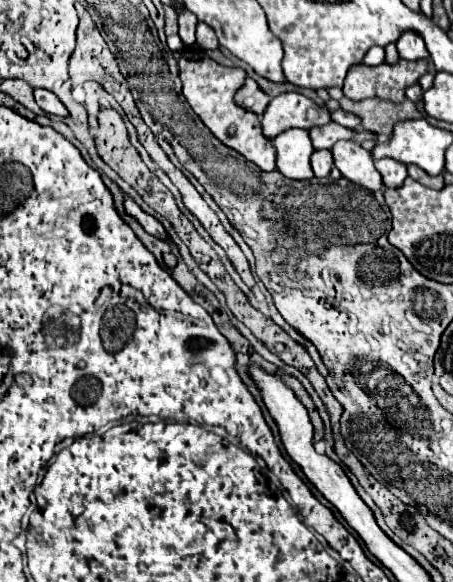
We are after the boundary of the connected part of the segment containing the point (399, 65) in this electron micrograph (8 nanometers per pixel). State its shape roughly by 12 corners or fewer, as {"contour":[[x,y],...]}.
{"contour":[[427,60],[355,64],[343,92],[351,100],[399,104],[427,74]]}

